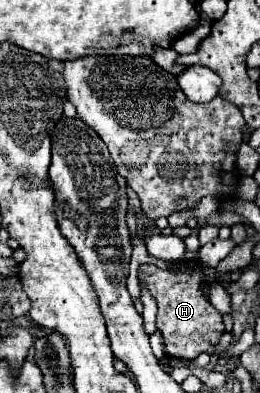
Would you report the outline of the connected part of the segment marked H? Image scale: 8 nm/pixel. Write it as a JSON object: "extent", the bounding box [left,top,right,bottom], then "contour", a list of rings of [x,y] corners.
{"extent":[143,262,223,360],"contour":[[[185,262],[175,272],[161,270],[153,264],[143,268],[147,268],[147,288],[159,306],[157,330],[163,334],[165,354],[169,358],[195,360],[199,354],[215,346],[223,334],[223,322],[221,312],[217,312],[203,294],[203,272],[199,270],[199,264]]]}

